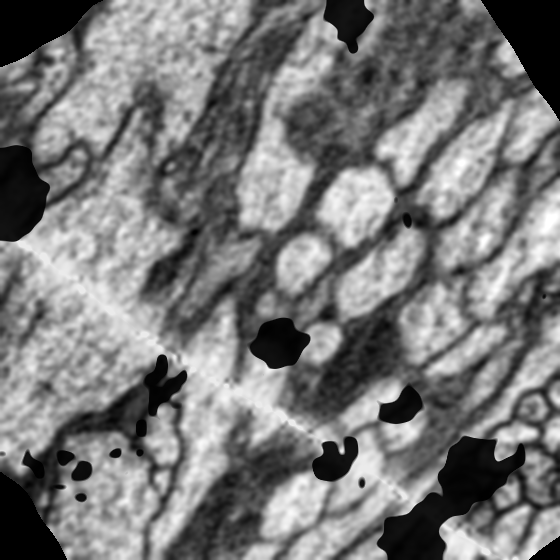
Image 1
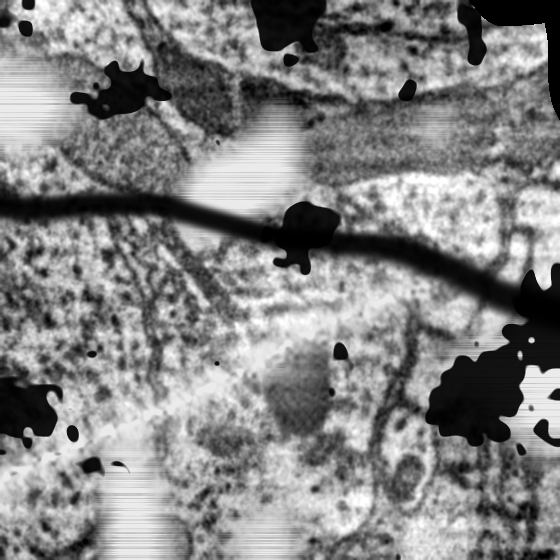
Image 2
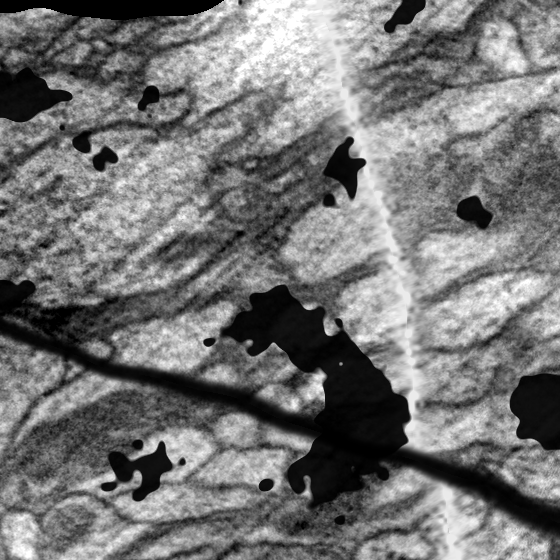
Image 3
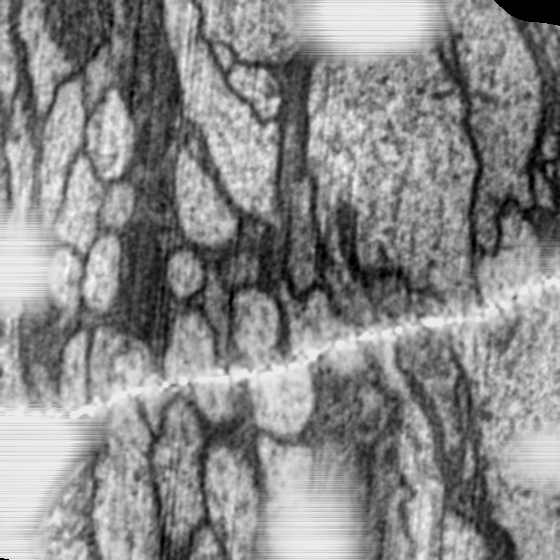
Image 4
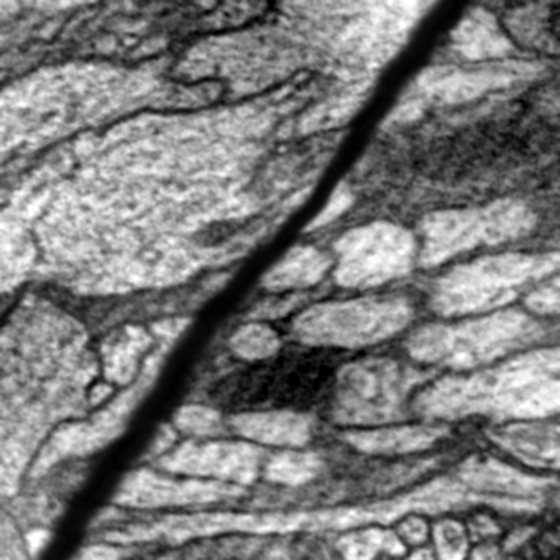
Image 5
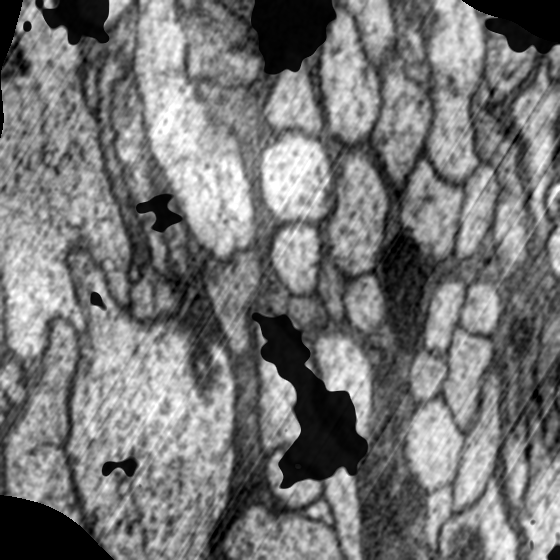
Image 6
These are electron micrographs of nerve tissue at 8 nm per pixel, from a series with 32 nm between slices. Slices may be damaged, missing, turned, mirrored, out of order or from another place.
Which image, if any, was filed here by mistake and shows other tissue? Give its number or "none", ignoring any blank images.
2

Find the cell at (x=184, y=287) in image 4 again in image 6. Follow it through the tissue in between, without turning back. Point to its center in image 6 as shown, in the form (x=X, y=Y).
(x=366, y=310)

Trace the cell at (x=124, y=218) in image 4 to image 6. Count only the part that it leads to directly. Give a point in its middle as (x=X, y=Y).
(x=427, y=379)

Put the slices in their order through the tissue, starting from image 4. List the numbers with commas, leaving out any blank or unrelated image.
4, 5, 1, 3, 6

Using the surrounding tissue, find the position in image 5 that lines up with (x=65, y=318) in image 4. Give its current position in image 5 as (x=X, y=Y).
(x=340, y=459)

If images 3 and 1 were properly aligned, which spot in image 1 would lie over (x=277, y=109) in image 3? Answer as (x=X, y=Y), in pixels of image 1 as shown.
(x=162, y=111)

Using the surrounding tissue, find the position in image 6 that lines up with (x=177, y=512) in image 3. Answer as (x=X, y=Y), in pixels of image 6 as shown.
(x=489, y=448)

